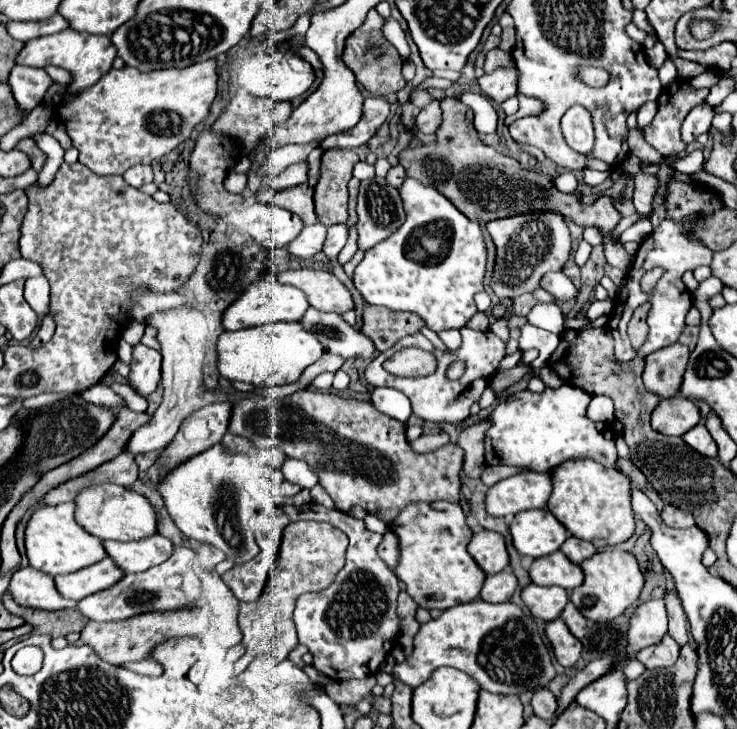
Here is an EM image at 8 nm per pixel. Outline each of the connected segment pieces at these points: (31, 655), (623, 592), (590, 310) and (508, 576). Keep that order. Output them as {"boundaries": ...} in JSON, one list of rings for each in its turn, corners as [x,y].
{"boundaries":[[[[25,646],[17,650],[11,664],[17,674],[35,674],[43,664],[43,652],[35,646]]],[[[601,550],[581,564],[585,572],[585,582],[571,592],[571,602],[581,610],[581,614],[593,622],[609,622],[621,616],[633,602],[637,602],[645,578],[633,554],[623,550]]],[[[605,300],[605,302],[591,302],[589,306],[587,306],[587,310],[585,310],[585,320],[597,320],[599,316],[603,316],[603,314],[611,314],[611,310],[613,310],[613,300]]],[[[503,570],[499,574],[487,576],[479,598],[485,602],[507,602],[507,600],[511,600],[515,588],[517,588],[515,574],[511,570]]]]}

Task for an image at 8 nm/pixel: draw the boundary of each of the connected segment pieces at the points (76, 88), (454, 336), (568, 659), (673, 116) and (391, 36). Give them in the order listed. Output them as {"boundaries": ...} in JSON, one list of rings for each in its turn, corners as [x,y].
{"boundaries":[[[[69,28],[69,30],[63,30],[59,34],[29,40],[25,44],[25,48],[19,52],[17,64],[39,66],[39,68],[45,68],[47,64],[53,64],[53,66],[59,66],[59,68],[71,72],[73,96],[77,96],[81,92],[81,88],[87,88],[87,86],[95,84],[103,74],[107,74],[111,70],[111,64],[113,64],[115,56],[117,56],[117,50],[111,44],[109,36],[95,36],[95,34],[89,34],[89,32],[75,32],[75,30]]],[[[447,330],[447,332],[439,332],[439,338],[445,342],[445,346],[447,346],[449,350],[459,348],[459,344],[461,344],[461,334],[459,334],[459,330]]],[[[561,618],[549,622],[545,626],[545,632],[547,632],[547,638],[549,638],[551,646],[553,646],[553,652],[555,652],[557,662],[563,668],[571,668],[579,660],[581,650],[583,650],[583,644],[569,632],[567,624]]],[[[685,80],[667,86],[659,96],[659,110],[649,126],[643,128],[645,140],[663,156],[681,154],[685,144],[681,140],[681,124],[691,108],[705,102],[709,89],[691,88]]],[[[389,16],[389,18],[385,20],[385,24],[383,24],[383,34],[385,34],[385,38],[397,48],[399,54],[405,54],[405,56],[409,58],[409,44],[407,44],[407,40],[405,40],[405,32],[403,32],[403,28],[399,26],[399,22],[397,22],[393,16]]]]}

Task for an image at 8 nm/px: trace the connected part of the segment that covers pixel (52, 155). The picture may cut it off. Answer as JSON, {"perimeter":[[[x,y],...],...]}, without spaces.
{"perimeter":[[[43,132],[43,134],[35,134],[33,140],[35,140],[35,142],[39,144],[39,148],[47,154],[47,162],[45,162],[41,174],[39,174],[39,180],[41,180],[41,182],[49,182],[49,180],[53,180],[55,172],[57,172],[59,166],[63,164],[63,154],[65,154],[65,150],[61,148],[61,144],[59,144],[53,136],[49,136],[49,134],[45,134],[45,132]]]}

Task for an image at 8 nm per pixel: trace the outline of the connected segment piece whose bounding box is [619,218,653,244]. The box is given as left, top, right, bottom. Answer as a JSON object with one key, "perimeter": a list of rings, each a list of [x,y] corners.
{"perimeter":[[[645,218],[645,220],[637,220],[631,228],[627,228],[621,236],[619,236],[619,242],[621,244],[625,244],[625,242],[629,242],[629,240],[637,240],[637,242],[641,242],[649,232],[651,232],[653,228],[651,228],[651,222]]]}

